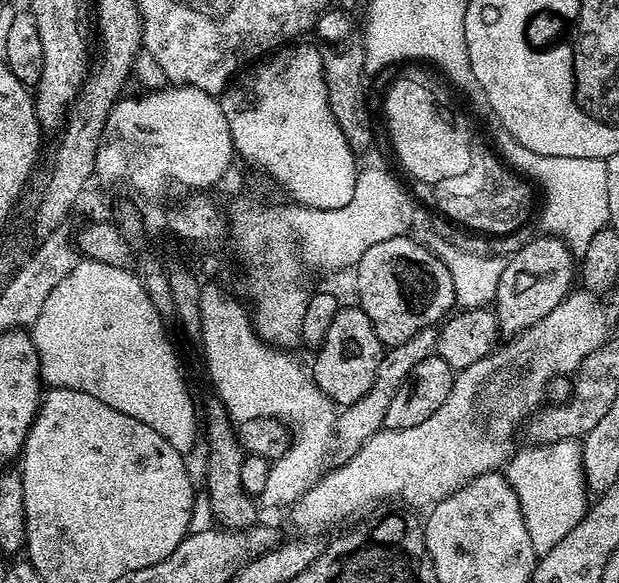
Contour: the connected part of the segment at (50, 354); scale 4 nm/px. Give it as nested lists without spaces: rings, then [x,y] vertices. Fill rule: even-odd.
[[[80,259],[70,271],[70,275],[66,275],[66,279],[62,279],[62,283],[58,283],[58,287],[54,287],[54,291],[50,291],[50,296],[46,298],[46,304],[42,306],[42,315],[38,315],[38,319],[30,327],[32,342],[40,356],[40,376],[45,386],[53,389],[73,389],[82,391],[86,395],[94,395],[98,399],[102,399],[102,403],[106,403],[106,407],[110,407],[114,411],[122,411],[122,415],[130,415],[134,419],[146,423],[146,427],[154,427],[154,431],[158,431],[158,435],[162,435],[162,439],[166,439],[166,443],[170,443],[170,447],[174,447],[174,451],[184,455],[190,448],[188,429],[198,425],[198,413],[197,410],[196,413],[192,410],[192,397],[188,394],[188,385],[184,382],[183,375],[180,374],[181,358],[178,353],[168,353],[169,345],[164,345],[165,337],[170,335],[169,330],[164,327],[166,325],[165,318],[160,316],[154,303],[150,303],[150,295],[146,295],[144,282],[133,270],[132,273],[130,270],[131,268],[128,267]]]

